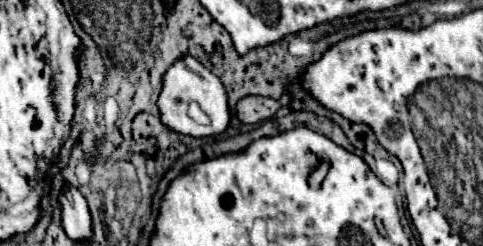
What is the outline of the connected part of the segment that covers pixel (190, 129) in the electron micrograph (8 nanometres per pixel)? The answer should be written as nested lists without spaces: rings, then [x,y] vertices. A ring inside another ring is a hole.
[[[182,56],[178,58],[174,64],[170,64],[170,68],[164,72],[162,78],[162,92],[158,96],[158,110],[160,110],[160,122],[164,126],[168,126],[174,132],[180,134],[188,134],[188,136],[196,136],[196,138],[204,138],[204,136],[214,136],[214,134],[222,134],[228,124],[230,124],[230,110],[228,110],[228,96],[226,90],[222,86],[222,82],[218,80],[218,76],[214,76],[204,64],[200,64],[196,58],[192,56]],[[190,100],[196,100],[202,110],[210,116],[212,124],[210,126],[200,126],[196,122],[192,122],[186,116],[186,106]]]

